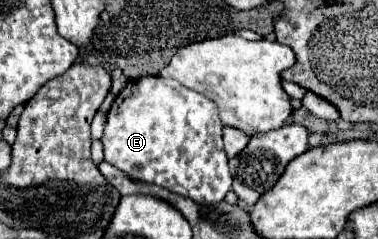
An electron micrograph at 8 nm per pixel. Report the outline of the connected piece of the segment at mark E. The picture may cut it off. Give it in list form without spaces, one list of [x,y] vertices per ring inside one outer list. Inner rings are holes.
[[[145,76],[129,80],[125,88],[117,94],[107,114],[101,144],[105,160],[127,172],[131,178],[163,186],[169,192],[187,196],[199,204],[217,204],[227,196],[233,182],[223,150],[221,130],[223,124],[219,120],[217,106],[207,96],[179,84],[177,80],[169,80],[163,76]]]

